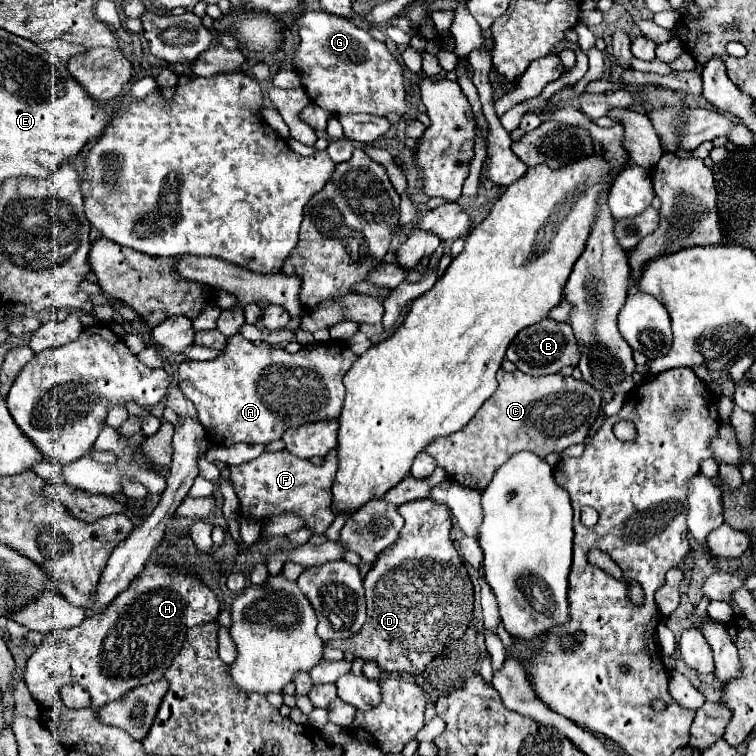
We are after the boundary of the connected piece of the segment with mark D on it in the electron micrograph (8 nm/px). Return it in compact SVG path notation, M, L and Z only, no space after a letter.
M431 498L413 500L409 504L401 504L399 514L405 518L405 526L399 532L399 538L375 560L373 568L363 580L365 596L367 596L367 622L363 628L347 640L331 642L333 648L343 652L351 652L353 656L361 656L363 660L375 660L383 672L409 673L420 675L429 666L429 662L453 640L459 640L467 630L473 618L473 584L469 574L457 554L451 540L451 516L445 504L437 504Z

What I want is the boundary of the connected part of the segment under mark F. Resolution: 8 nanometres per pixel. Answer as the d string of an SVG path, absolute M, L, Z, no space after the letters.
M337 448L325 456L323 466L313 466L309 460L301 460L287 450L281 452L263 452L251 462L241 466L231 466L231 482L241 502L241 512L253 516L255 520L269 520L285 510L293 510L305 518L307 528L315 534L323 534L335 520L331 484L339 468Z

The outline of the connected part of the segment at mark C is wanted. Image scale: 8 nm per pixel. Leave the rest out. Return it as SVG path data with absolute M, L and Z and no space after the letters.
M499 370L497 382L497 392L477 410L463 430L437 438L425 448L447 470L449 478L479 492L491 482L497 468L521 450L545 458L551 452L563 452L567 446L583 444L601 408L601 394L571 376L529 376L519 370Z

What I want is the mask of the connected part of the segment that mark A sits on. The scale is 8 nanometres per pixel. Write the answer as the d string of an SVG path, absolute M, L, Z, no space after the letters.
M241 334L229 338L227 348L221 356L209 362L181 362L179 366L179 388L195 404L197 418L203 424L213 446L233 446L239 442L247 444L269 444L281 440L281 434L291 426L339 420L345 388L343 376L359 356L341 340L329 340L315 346L303 346L297 354L289 354L279 346L253 344Z

